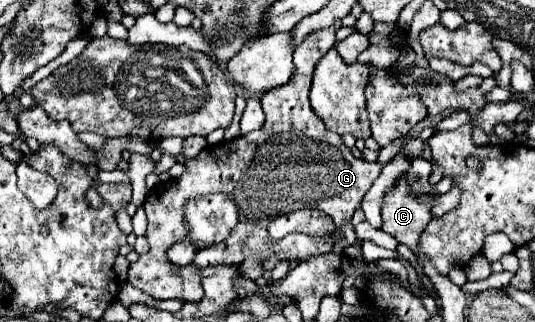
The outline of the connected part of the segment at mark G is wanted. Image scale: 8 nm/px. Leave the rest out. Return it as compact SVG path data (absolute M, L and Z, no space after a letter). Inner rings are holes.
M341 19L327 29L321 29L313 35L307 35L303 43L295 49L295 77L285 85L273 91L265 91L261 95L261 103L265 109L265 123L261 129L241 135L231 141L223 141L219 145L207 145L195 159L189 159L187 171L177 177L153 187L149 197L143 203L147 213L147 239L151 249L145 255L139 255L135 263L129 265L127 281L149 293L155 299L185 299L199 301L203 297L203 289L199 283L197 267L209 267L219 263L241 263L245 257L271 257L279 255L279 259L307 259L309 255L329 253L335 243L341 241L339 229L347 223L355 209L361 205L363 195L371 187L371 183L381 173L381 163L367 163L353 157L351 149L343 143L341 135L329 131L309 103L311 77L317 61L335 45L335 33L341 27ZM279 135L303 135L307 139L275 139ZM209 193L225 193L231 197L239 211L239 223L231 229L229 237L221 243L201 249L193 267L177 269L165 257L167 249L185 239L189 233L189 223L185 219L185 203L197 195ZM299 209L321 209L325 211L333 223L335 233L327 237L309 237L309 235L287 235L279 241L271 239L267 233L267 225L283 213L299 211Z

